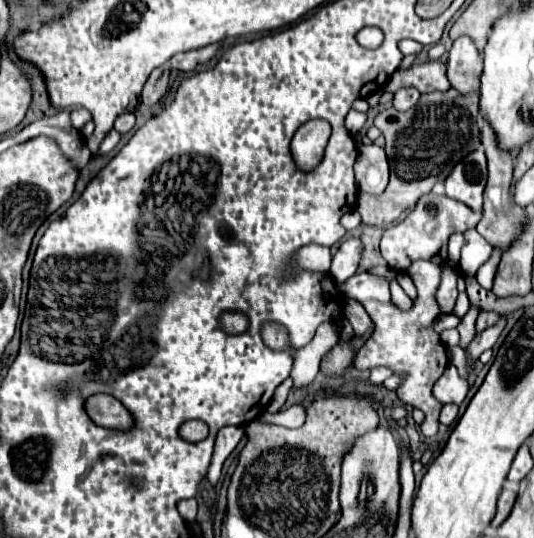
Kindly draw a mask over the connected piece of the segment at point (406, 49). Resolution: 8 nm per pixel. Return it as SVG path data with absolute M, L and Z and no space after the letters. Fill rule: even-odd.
M404 39L399 42L399 49L403 55L418 55L420 51L424 49L424 45L422 45L422 43L418 43L418 41Z

